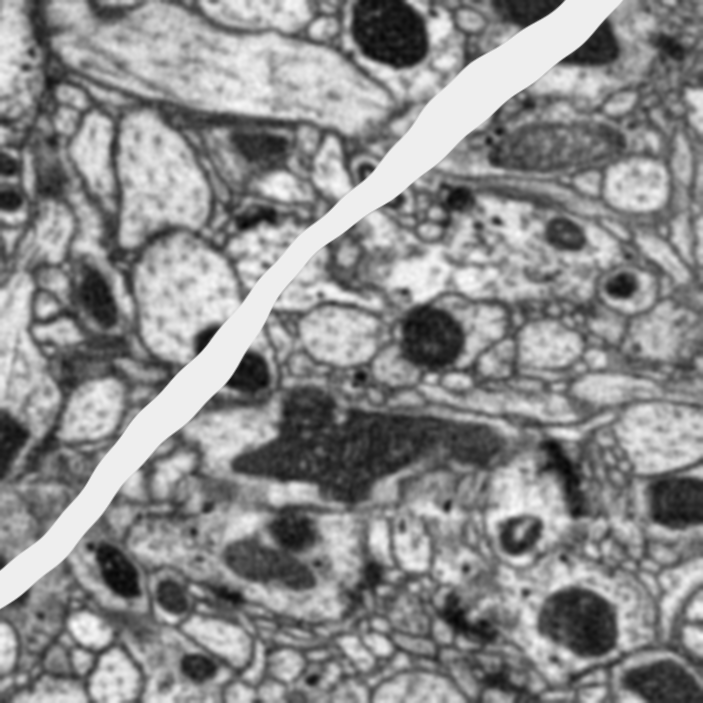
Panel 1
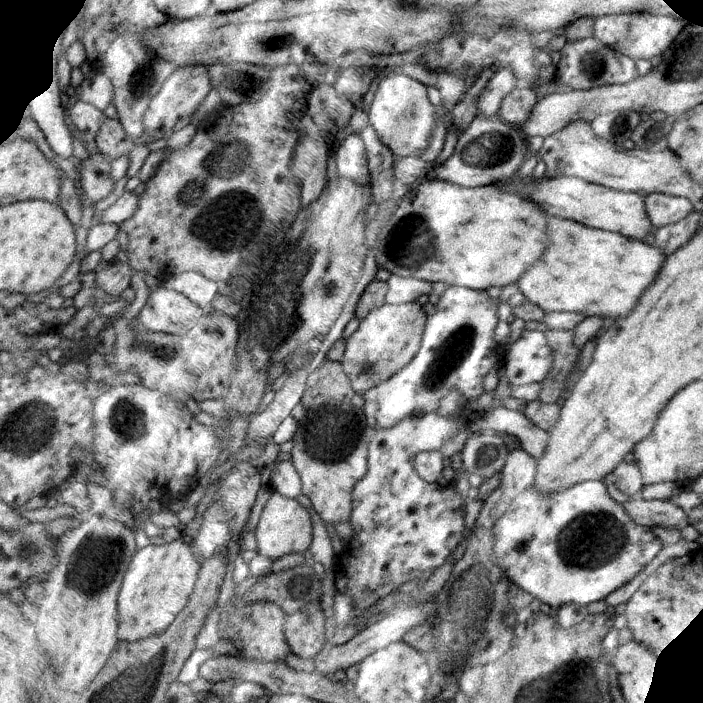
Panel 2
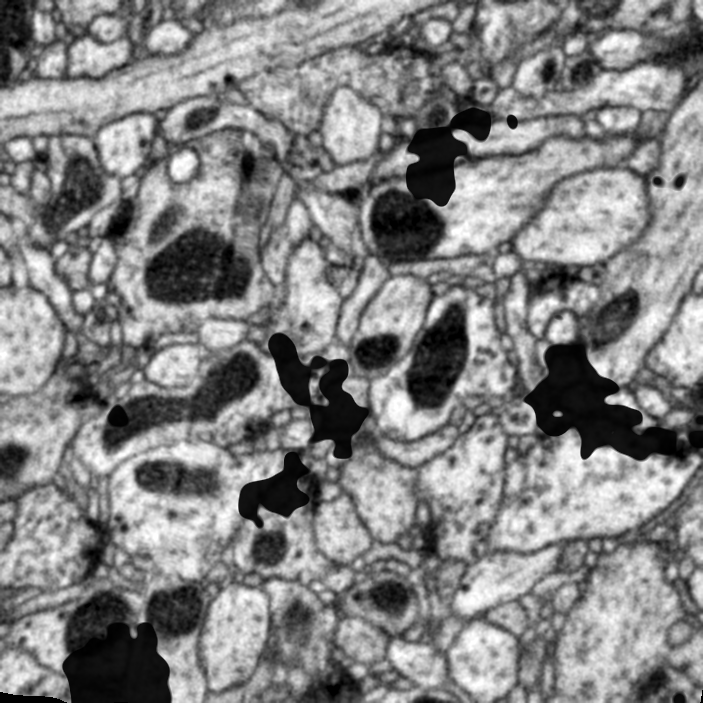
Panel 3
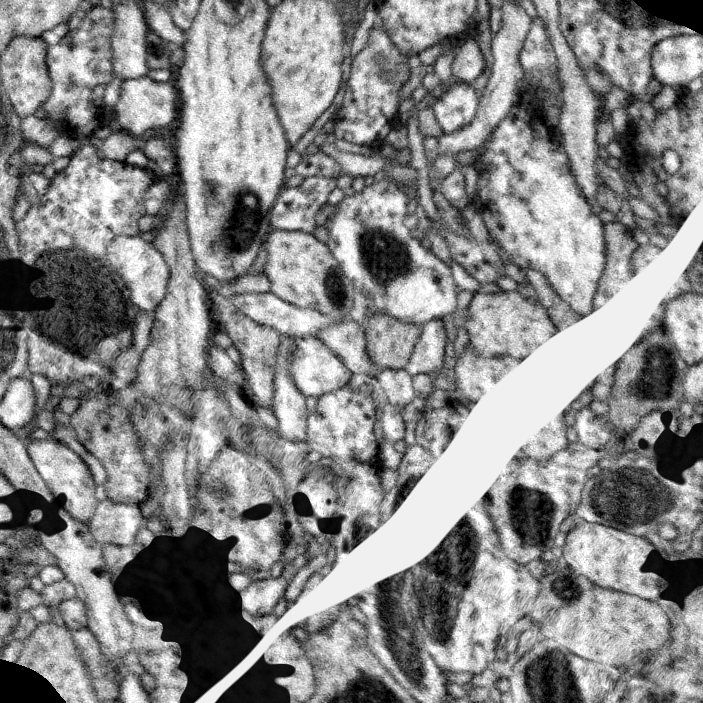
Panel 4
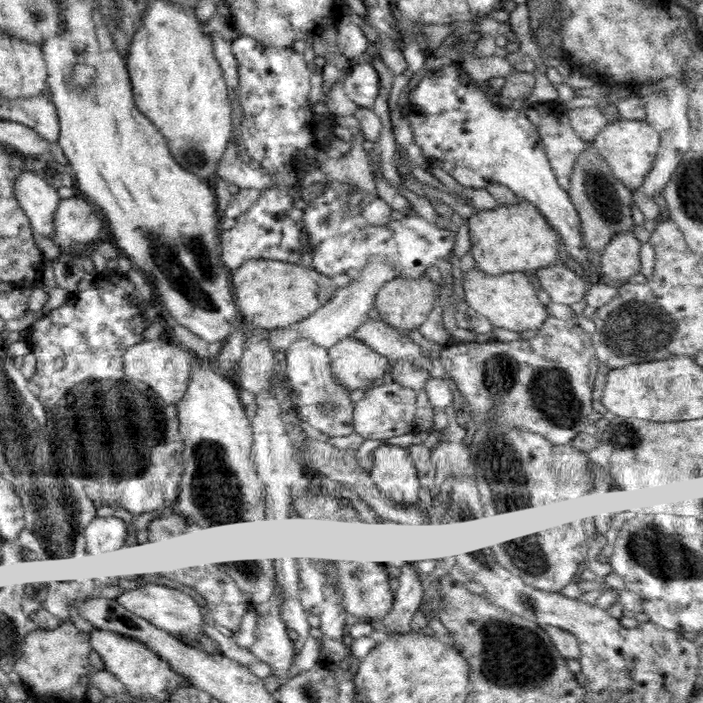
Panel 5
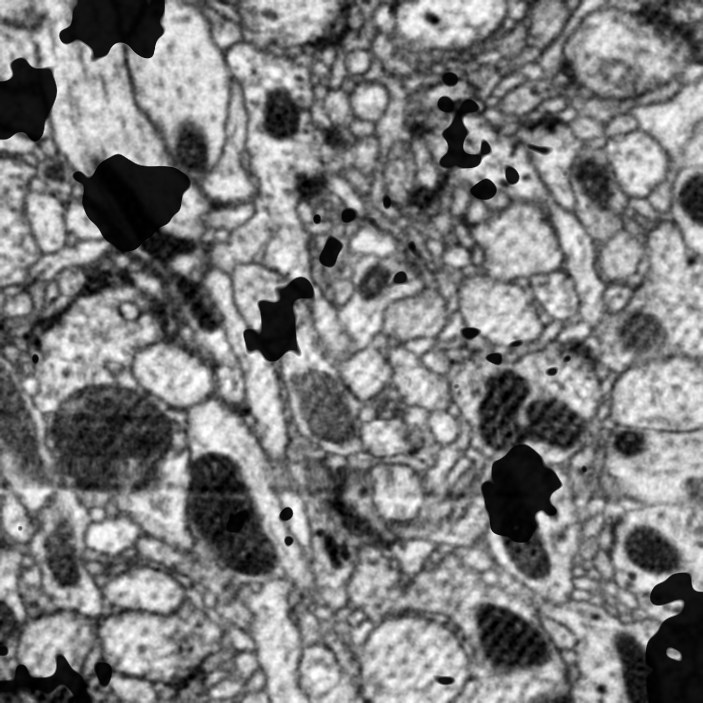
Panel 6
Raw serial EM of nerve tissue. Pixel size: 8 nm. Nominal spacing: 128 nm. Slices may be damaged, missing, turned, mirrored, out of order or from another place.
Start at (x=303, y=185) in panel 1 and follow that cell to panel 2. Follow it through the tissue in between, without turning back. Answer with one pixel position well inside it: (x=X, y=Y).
(x=529, y=359)

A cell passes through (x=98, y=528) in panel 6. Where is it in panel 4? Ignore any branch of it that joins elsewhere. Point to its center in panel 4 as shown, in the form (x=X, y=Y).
(x=18, y=405)

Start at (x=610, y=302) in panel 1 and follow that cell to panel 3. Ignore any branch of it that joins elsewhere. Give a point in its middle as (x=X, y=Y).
(x=425, y=667)

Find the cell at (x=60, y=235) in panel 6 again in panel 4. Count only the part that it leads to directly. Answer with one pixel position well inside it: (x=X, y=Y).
(x=128, y=50)

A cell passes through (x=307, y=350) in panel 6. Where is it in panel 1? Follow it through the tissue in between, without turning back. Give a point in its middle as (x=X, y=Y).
(x=377, y=532)

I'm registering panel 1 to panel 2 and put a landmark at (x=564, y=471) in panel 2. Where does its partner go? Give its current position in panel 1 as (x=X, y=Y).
(x=344, y=88)

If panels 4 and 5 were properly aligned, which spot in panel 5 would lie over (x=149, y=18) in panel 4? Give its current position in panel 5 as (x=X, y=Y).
(x=28, y=147)

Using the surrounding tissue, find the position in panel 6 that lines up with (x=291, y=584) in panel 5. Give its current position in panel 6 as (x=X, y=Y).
(x=288, y=566)

